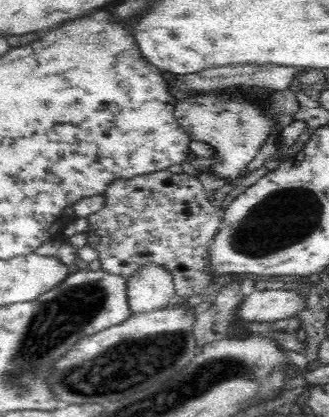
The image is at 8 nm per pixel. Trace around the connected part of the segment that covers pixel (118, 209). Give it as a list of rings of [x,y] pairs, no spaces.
[[[165,169],[132,177],[113,180],[113,184],[105,189],[102,194],[105,197],[105,206],[99,212],[86,217],[89,225],[84,232],[86,244],[97,251],[102,270],[109,274],[129,278],[145,264],[160,264],[171,272],[177,296],[187,299],[203,294],[213,280],[209,271],[209,248],[213,236],[219,232],[221,226],[221,218],[217,215],[216,207],[209,201],[209,194],[198,178],[187,173],[173,173]]]

